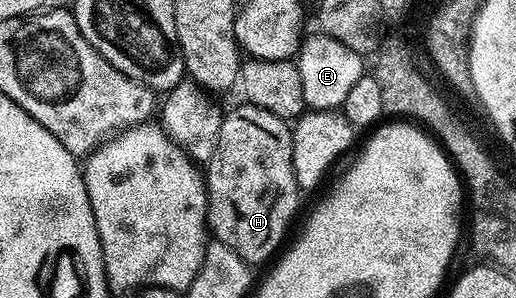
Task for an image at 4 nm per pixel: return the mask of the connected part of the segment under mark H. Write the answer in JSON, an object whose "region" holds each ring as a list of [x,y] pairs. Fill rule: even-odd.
{"region":[[[247,103],[241,106],[241,109],[230,110],[221,120],[218,147],[206,163],[206,169],[208,169],[208,173],[206,171],[207,228],[215,240],[233,249],[244,261],[255,263],[255,261],[269,260],[268,262],[271,262],[277,256],[281,246],[285,244],[284,236],[287,235],[288,228],[291,227],[292,220],[300,209],[302,190],[294,175],[292,129],[285,118],[270,115],[270,111],[262,111]]]}

